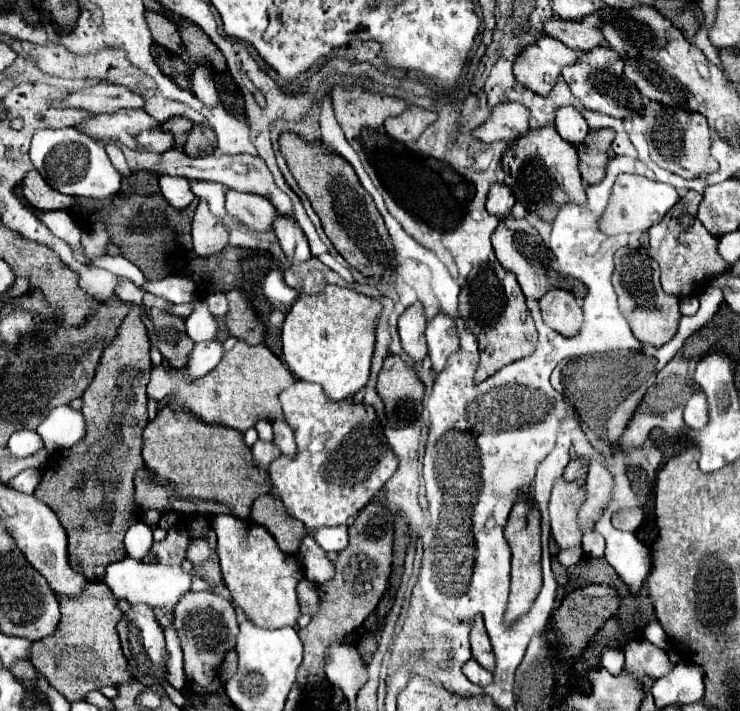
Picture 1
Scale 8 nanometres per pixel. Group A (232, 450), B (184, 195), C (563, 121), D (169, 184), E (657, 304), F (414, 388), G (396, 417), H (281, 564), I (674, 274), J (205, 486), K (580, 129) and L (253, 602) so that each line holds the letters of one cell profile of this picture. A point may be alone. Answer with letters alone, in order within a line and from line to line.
A J
B D
C K
E
F G
H L
I

